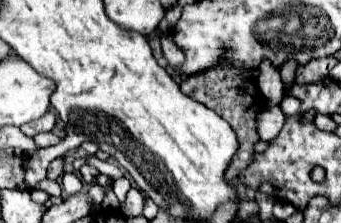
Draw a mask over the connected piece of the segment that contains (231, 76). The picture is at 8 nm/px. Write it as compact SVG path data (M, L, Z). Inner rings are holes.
M207 70L207 74L193 74L189 76L187 80L181 82L181 90L183 94L187 94L189 98L197 100L197 102L203 102L207 108L211 108L213 112L217 112L223 120L229 122L229 126L235 130L237 134L237 140L239 140L239 150L237 154L233 156L231 164L227 166L225 170L225 180L227 182L233 182L235 176L245 170L251 160L255 158L255 152L253 152L253 144L259 142L259 136L257 136L257 128L255 128L255 120L257 120L257 114L263 110L265 102L255 86L255 82L251 78L243 78L239 76L243 70Z

